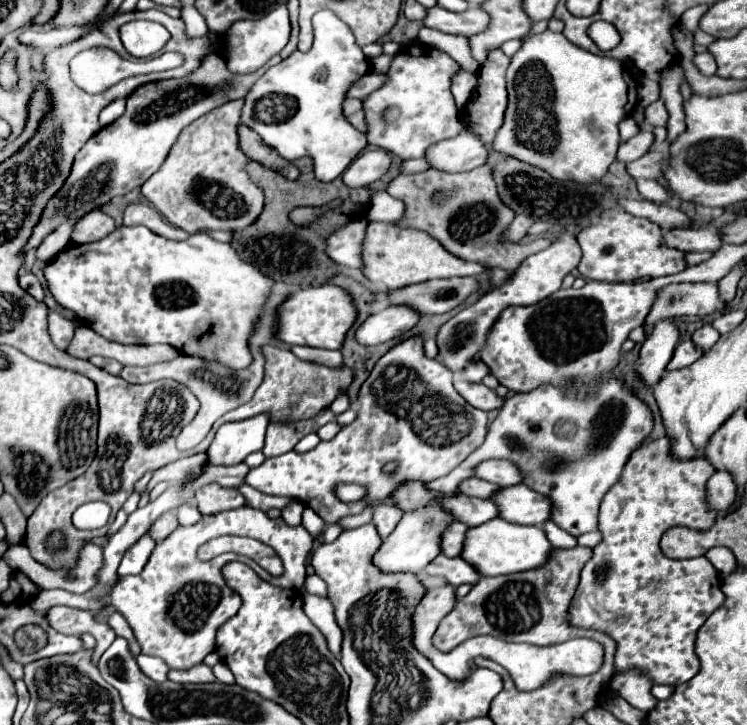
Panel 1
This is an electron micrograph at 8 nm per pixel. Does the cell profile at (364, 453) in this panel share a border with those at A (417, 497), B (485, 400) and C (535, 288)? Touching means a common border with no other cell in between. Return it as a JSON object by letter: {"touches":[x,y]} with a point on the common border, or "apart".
{"A":{"touches":[407,482]},"B":{"touches":[464,398]},"C":{"touches":[446,366]}}

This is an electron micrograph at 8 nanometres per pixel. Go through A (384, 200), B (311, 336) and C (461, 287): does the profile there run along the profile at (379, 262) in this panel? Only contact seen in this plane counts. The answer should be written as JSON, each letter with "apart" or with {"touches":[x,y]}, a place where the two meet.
{"A":{"touches":[384,222]},"B":"apart","C":{"touches":[429,280]}}

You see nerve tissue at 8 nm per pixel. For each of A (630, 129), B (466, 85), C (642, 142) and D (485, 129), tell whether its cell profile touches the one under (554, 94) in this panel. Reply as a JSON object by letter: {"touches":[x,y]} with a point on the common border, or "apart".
{"A":{"touches":[619,128]},"B":"apart","C":{"touches":[617,151]},"D":{"touches":[507,100]}}

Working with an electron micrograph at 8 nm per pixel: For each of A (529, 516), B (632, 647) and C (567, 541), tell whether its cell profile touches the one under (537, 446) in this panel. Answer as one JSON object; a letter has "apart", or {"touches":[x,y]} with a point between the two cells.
{"A":{"touches":[542,494]},"B":{"touches":[614,483]},"C":{"touches":[562,529]}}

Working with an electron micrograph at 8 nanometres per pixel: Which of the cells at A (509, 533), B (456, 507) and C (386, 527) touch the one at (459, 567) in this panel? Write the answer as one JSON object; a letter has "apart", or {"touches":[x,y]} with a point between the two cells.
{"A":{"touches":[471,565]},"B":"apart","C":"apart"}

